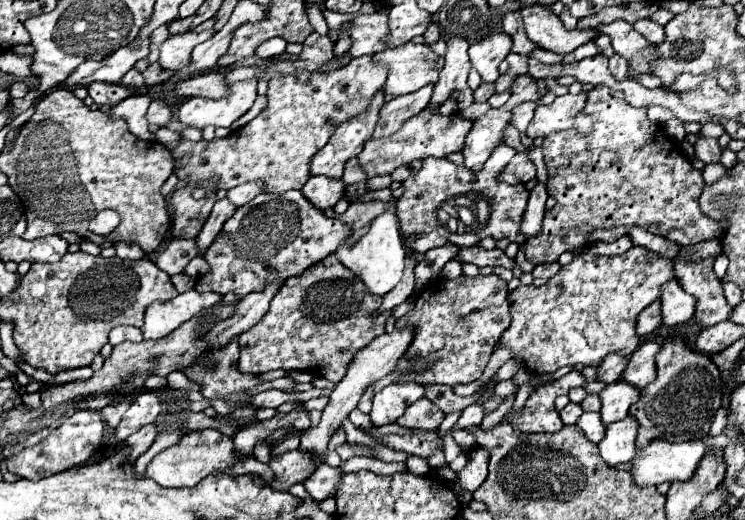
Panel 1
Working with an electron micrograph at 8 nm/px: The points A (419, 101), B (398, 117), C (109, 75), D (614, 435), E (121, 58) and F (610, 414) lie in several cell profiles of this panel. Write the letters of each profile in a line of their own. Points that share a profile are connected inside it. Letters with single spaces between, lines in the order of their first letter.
A B
C E
D
F

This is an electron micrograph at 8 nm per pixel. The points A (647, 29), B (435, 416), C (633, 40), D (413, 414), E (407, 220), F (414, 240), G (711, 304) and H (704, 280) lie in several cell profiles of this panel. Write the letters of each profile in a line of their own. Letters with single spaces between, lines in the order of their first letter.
A
B D
C
E F
G H

